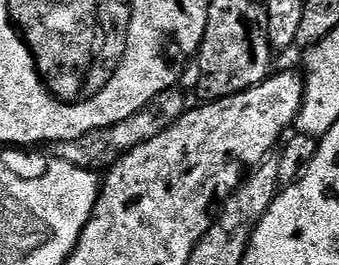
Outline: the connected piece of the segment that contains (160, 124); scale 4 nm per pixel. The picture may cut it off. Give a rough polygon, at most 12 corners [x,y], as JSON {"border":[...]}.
{"border":[[158,92],[126,120],[55,143],[56,158],[107,172],[170,128],[190,103]]}

